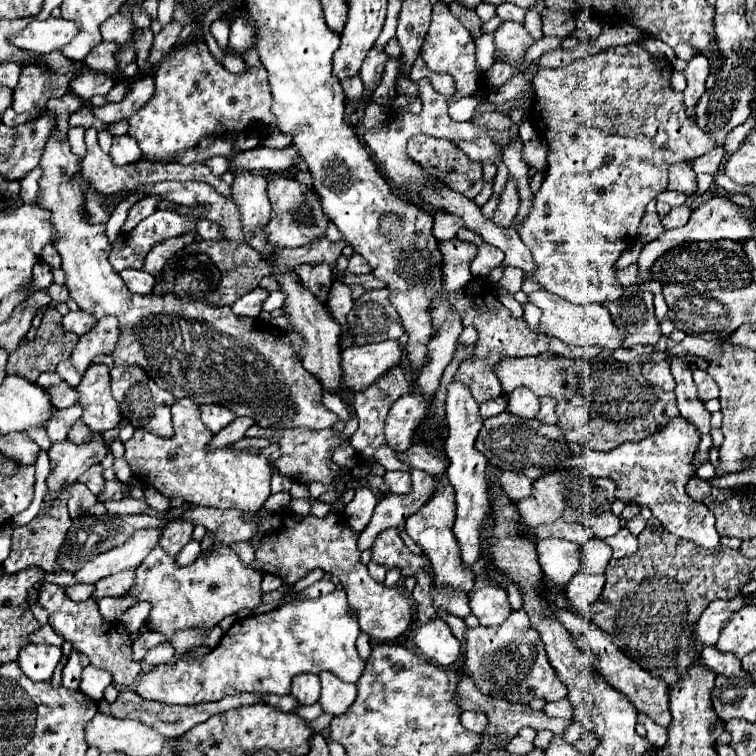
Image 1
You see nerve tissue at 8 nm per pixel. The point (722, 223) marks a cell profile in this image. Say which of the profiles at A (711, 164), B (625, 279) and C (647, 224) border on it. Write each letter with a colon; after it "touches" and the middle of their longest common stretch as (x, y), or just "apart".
A: apart
B: touches (636, 274)
C: touches (656, 237)

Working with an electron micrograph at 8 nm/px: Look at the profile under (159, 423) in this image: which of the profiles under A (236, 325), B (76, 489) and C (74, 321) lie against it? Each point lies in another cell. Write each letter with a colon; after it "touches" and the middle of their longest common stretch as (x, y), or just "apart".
A: touches (149, 377)
B: apart
C: apart

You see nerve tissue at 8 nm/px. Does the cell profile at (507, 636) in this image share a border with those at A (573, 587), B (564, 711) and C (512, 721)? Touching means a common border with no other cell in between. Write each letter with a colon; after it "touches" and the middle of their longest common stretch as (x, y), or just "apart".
A: apart
B: touches (556, 700)
C: touches (490, 695)

